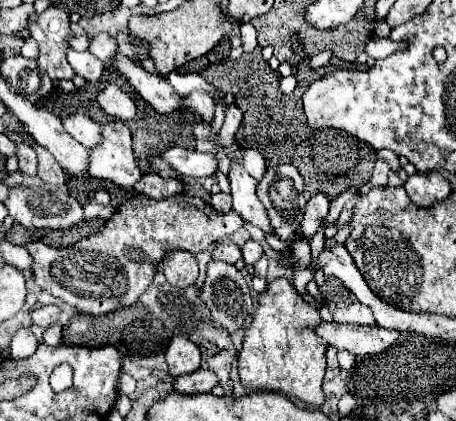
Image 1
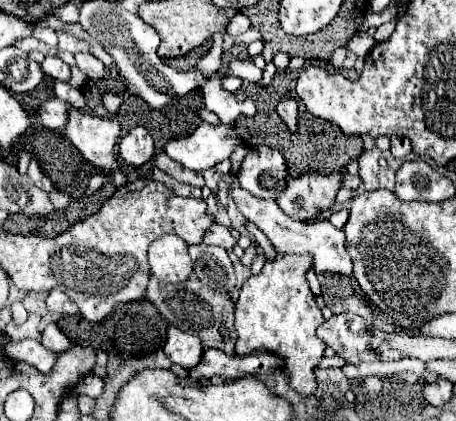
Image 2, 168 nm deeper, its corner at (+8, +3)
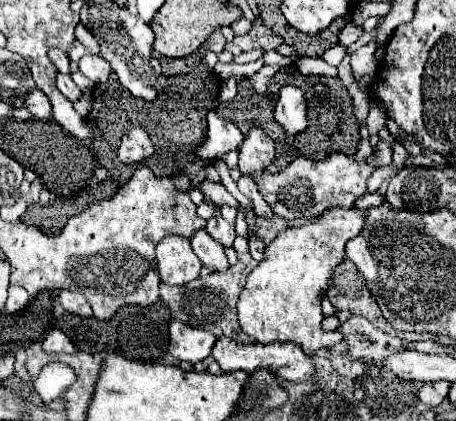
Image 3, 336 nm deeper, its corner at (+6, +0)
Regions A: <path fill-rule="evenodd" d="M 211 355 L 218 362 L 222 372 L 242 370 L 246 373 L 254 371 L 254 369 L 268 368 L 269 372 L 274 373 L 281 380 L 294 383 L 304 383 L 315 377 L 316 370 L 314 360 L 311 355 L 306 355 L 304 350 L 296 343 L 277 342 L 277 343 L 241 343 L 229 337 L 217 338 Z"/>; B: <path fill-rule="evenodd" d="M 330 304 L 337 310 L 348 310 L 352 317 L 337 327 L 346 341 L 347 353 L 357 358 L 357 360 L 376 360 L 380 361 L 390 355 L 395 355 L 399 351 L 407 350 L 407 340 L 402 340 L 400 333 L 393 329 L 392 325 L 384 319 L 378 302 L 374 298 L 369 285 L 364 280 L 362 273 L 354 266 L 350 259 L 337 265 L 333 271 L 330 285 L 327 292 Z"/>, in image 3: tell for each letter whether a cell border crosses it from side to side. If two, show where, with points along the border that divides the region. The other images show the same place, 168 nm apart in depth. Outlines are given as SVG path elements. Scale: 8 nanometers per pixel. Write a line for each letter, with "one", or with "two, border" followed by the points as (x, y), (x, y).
A: one
B: two, border (352, 314), (355, 313), (363, 316), (371, 324), (387, 334), (399, 335)

